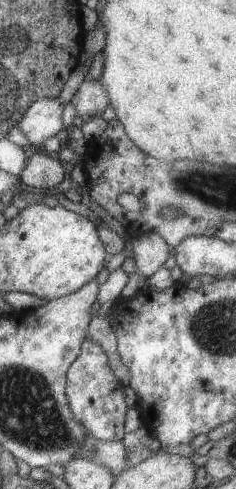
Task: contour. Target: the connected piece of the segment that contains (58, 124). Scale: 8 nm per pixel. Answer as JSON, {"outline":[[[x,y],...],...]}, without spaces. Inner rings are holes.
{"outline":[[[57,95],[37,99],[29,105],[16,123],[17,128],[29,139],[29,146],[40,145],[43,138],[53,137],[63,128],[61,111],[63,106],[59,104]]]}

